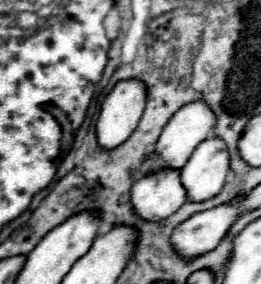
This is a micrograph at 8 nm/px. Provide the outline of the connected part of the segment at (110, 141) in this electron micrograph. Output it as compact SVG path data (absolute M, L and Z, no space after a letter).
M137 78L121 80L101 104L97 140L103 148L117 148L137 128L147 102L147 84Z

